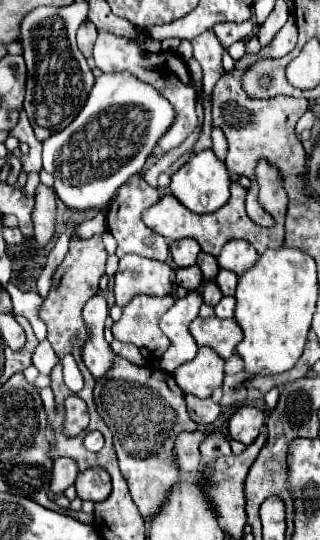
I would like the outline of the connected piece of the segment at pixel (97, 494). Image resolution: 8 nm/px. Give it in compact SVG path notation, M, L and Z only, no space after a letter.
M93 467L79 473L75 487L81 501L105 501L111 493L111 477L105 469Z

